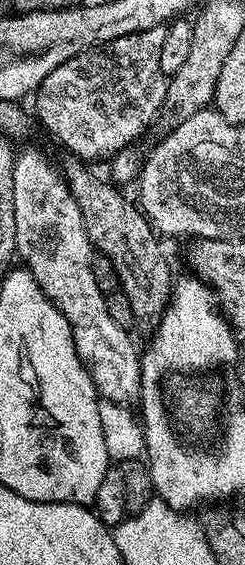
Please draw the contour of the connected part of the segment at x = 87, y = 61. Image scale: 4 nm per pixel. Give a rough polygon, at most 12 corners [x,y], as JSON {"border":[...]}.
{"border":[[166,26],[69,57],[34,92],[74,158],[114,157],[164,108]]}

